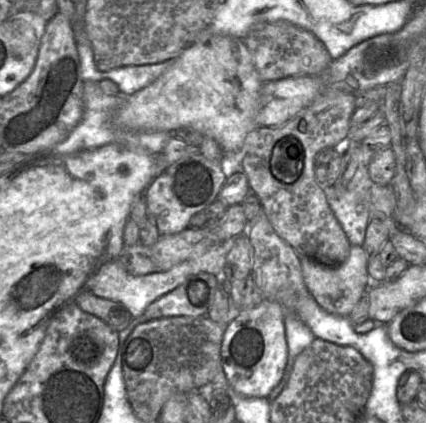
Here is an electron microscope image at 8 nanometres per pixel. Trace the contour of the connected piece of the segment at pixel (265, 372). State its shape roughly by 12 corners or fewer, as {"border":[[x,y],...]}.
{"border":[[264,298],[226,326],[236,393],[268,398],[288,358],[285,313]]}

